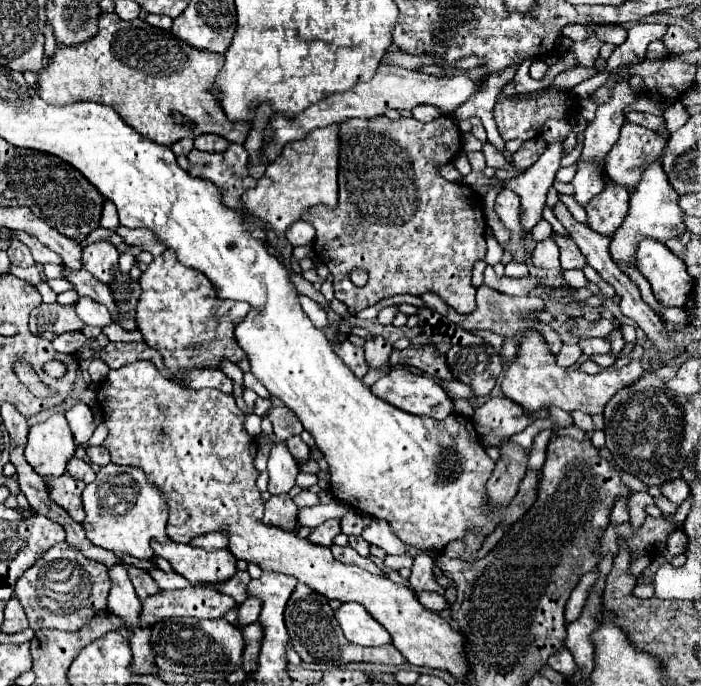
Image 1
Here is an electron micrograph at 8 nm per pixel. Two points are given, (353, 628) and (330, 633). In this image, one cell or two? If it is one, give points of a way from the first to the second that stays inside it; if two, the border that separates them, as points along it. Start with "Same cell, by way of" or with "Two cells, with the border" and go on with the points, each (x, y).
Two cells, with the border (334, 610), (335, 619), (338, 621), (344, 636), (350, 642), (367, 647), (378, 647), (391, 643)

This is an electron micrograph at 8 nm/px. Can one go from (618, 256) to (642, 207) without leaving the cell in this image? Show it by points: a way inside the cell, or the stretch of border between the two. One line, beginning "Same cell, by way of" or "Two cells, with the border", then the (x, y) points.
Same cell, by way of (634, 231)

